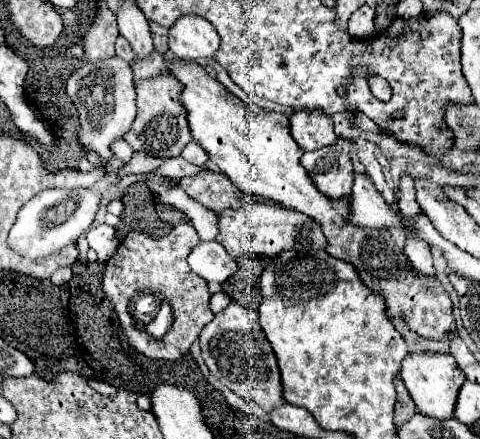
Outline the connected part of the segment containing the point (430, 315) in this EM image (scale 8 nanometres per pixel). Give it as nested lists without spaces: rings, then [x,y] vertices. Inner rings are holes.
[[[176,62],[170,72],[182,82],[182,104],[188,110],[190,130],[196,142],[204,146],[210,160],[230,182],[258,198],[274,200],[284,208],[298,210],[320,224],[326,236],[326,252],[352,264],[370,290],[376,290],[386,304],[388,318],[402,318],[412,332],[428,340],[450,344],[456,334],[452,300],[436,276],[422,276],[412,270],[406,254],[396,246],[386,228],[360,228],[350,222],[350,198],[332,200],[312,182],[308,170],[300,164],[304,150],[290,134],[290,120],[280,112],[268,112],[240,102],[216,78],[208,76],[194,62]]]

